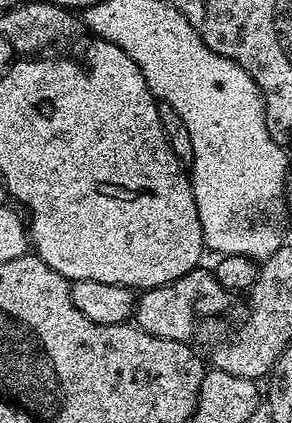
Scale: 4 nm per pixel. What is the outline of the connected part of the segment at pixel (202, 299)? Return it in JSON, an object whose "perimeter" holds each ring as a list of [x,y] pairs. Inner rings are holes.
{"perimeter":[[[198,266],[183,274],[183,278],[175,278],[175,282],[144,289],[135,300],[135,323],[147,334],[188,341],[197,328],[197,316],[217,316],[228,310],[229,300],[230,292],[219,286],[216,275],[205,266]]]}

